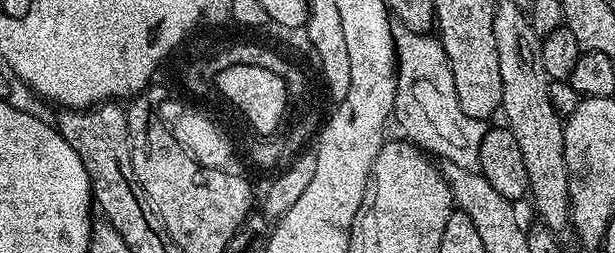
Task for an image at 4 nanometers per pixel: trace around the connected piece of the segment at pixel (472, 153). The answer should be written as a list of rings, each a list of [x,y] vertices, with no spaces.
[[[394,23],[393,41],[397,47],[397,89],[393,110],[395,120],[406,132],[402,133],[426,153],[442,156],[442,161],[466,168],[469,172],[478,171],[479,146],[487,124],[463,114],[455,94],[455,78],[440,39]]]

